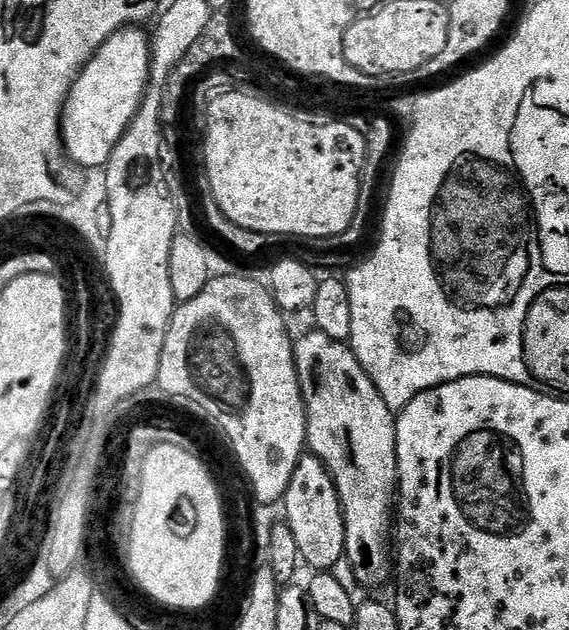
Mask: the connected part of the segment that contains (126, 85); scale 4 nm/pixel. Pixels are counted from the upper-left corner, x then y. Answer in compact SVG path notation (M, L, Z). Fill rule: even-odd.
M133 25L124 27L111 35L102 46L94 52L91 61L80 71L80 76L72 82L72 92L64 102L64 113L60 117L60 138L64 152L77 163L81 169L88 167L103 168L108 158L114 153L120 138L126 133L132 118L138 113L144 93L150 86L152 71L152 49L149 32Z

